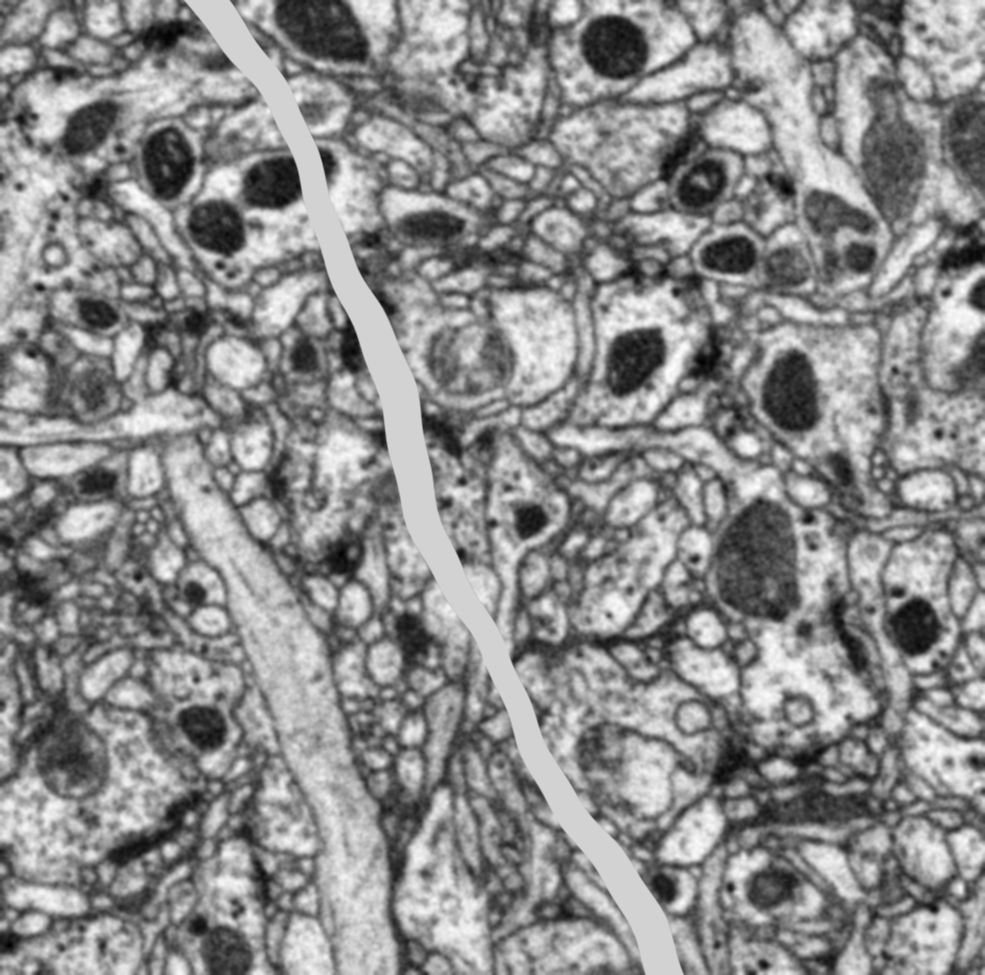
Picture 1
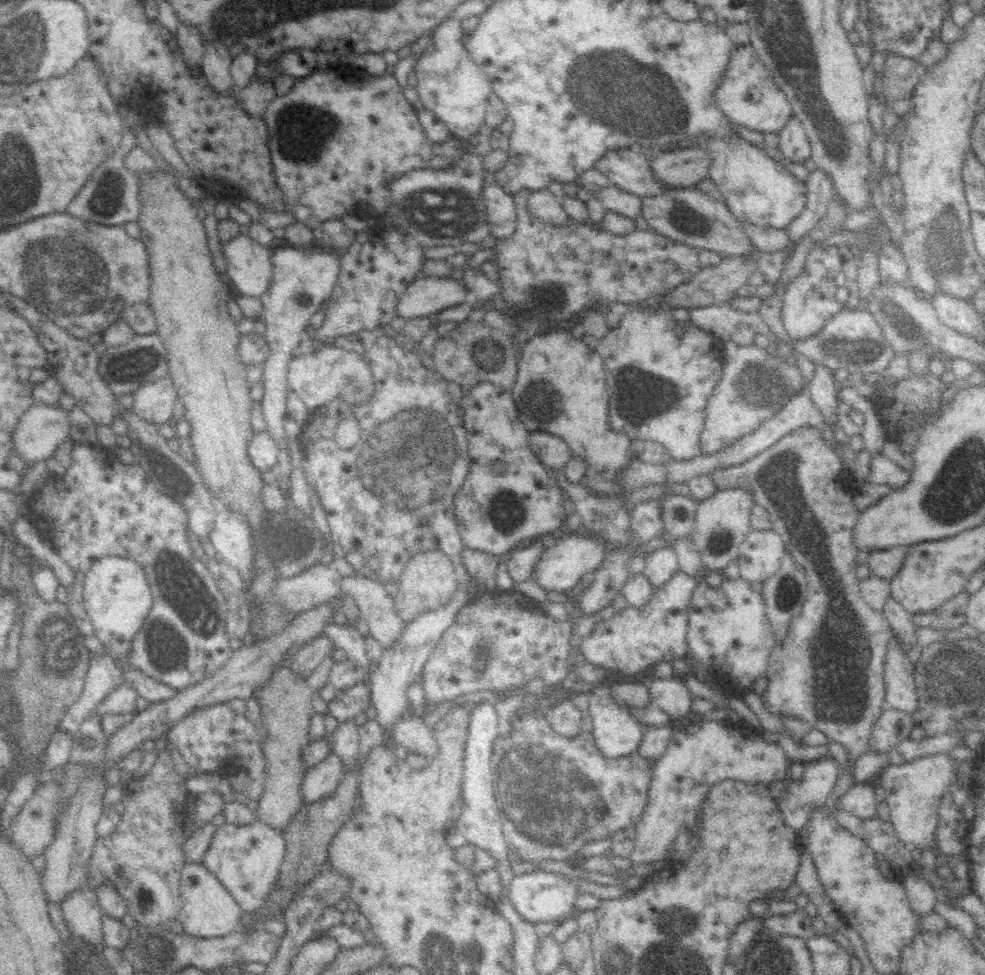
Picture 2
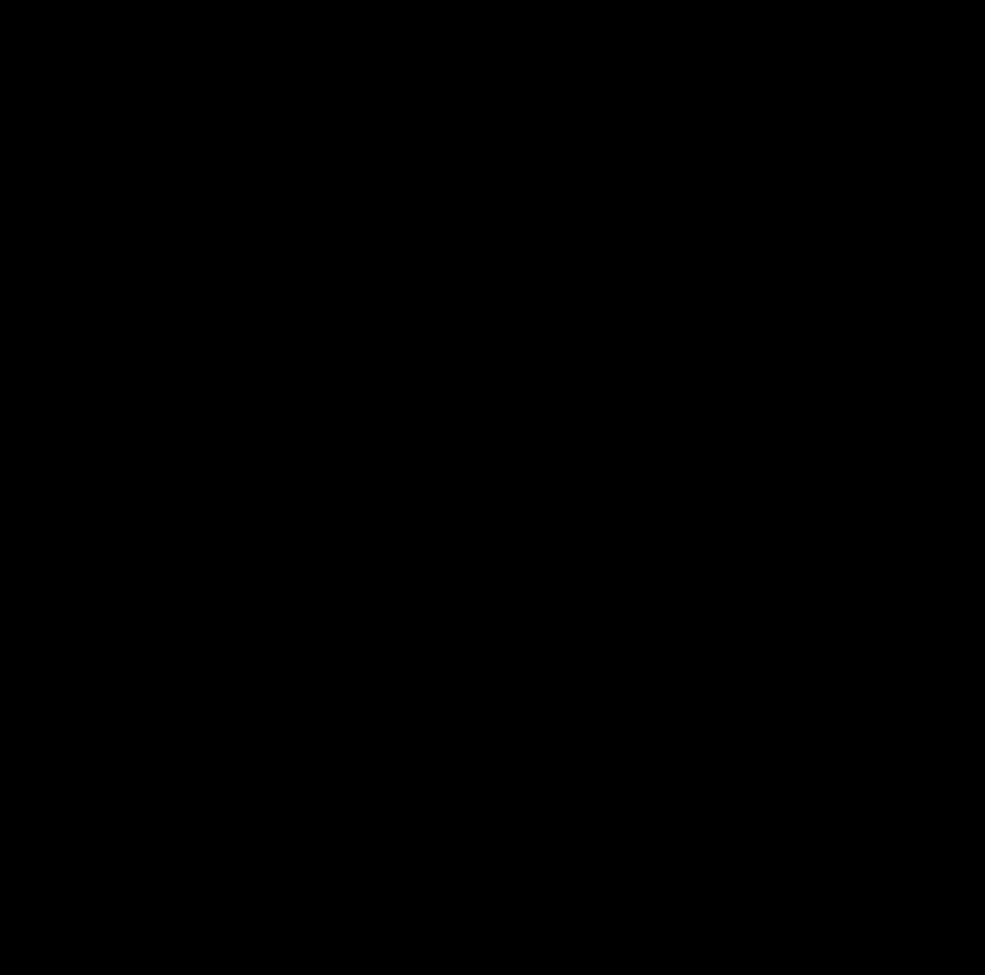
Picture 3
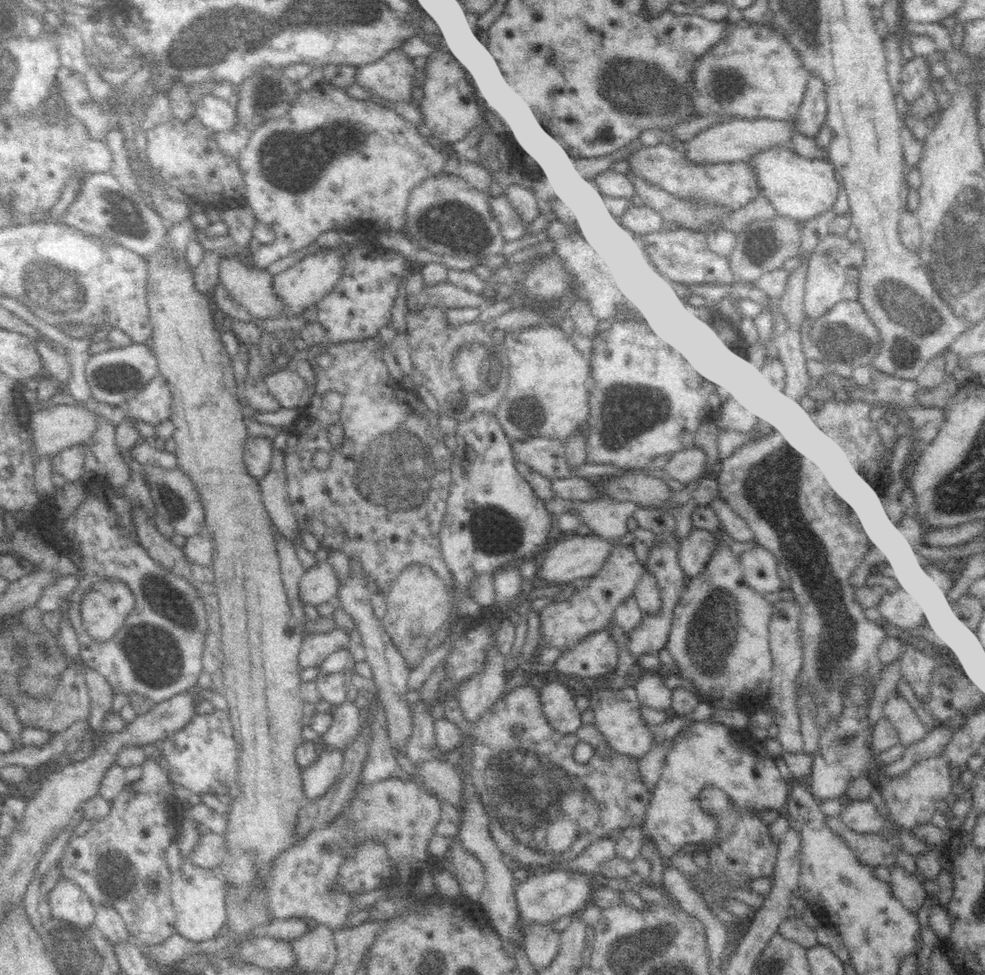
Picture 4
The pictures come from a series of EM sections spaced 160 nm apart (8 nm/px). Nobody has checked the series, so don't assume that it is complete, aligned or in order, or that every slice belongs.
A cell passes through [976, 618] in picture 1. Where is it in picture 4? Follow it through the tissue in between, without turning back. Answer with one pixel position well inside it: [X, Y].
[911, 731]

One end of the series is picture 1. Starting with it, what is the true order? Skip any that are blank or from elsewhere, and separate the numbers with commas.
1, 4, 2

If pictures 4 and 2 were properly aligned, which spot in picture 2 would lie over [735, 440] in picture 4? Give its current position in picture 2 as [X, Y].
[747, 430]

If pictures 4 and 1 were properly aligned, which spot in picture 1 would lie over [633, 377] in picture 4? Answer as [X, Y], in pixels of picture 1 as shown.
[624, 323]

